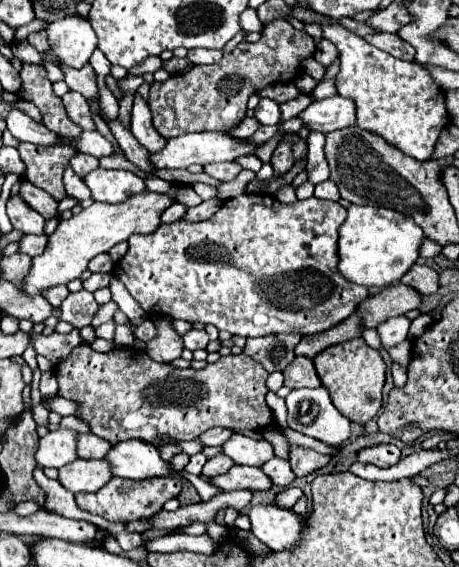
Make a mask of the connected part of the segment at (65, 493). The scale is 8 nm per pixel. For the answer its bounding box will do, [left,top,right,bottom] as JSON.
[33,466,95,524]

